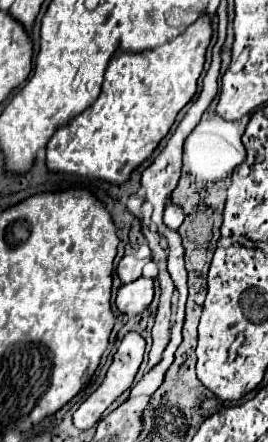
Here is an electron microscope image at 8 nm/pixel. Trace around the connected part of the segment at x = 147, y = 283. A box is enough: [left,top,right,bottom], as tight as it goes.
[117,277,153,315]

